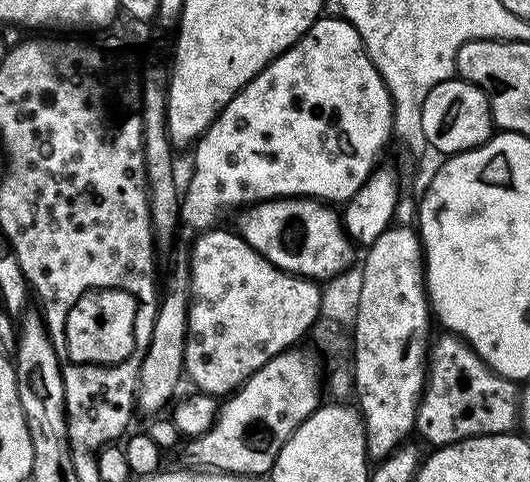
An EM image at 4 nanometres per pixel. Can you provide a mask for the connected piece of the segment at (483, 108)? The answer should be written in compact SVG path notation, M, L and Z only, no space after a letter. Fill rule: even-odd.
M459 76L447 78L442 84L430 88L430 96L422 104L422 132L437 155L463 154L484 145L494 133L492 103L482 88L465 82Z

